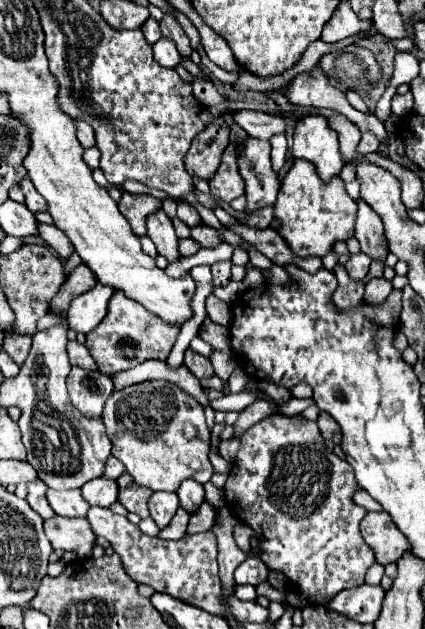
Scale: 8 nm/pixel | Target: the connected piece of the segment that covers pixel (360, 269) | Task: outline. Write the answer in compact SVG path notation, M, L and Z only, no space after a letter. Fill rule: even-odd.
M360 252L360 254L350 256L350 260L344 264L344 268L346 268L346 272L348 272L348 276L352 280L362 280L368 274L370 262L372 262L370 256L364 256L364 252Z

